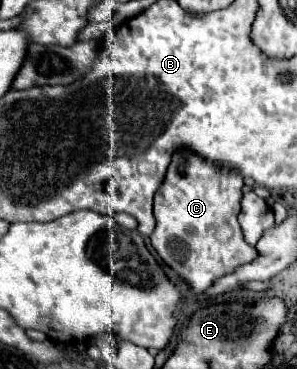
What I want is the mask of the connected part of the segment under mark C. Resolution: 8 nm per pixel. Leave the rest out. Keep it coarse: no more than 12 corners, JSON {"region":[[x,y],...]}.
{"region":[[189,148],[155,194],[151,244],[193,292],[259,256],[243,176]]}

